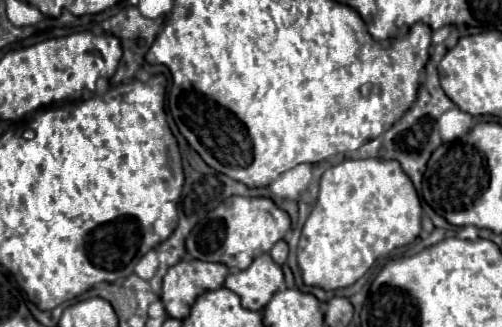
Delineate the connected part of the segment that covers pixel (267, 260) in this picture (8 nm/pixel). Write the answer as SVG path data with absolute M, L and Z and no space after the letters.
M269 253L259 255L247 269L225 279L225 287L239 295L241 305L251 311L263 309L283 283L283 269Z

